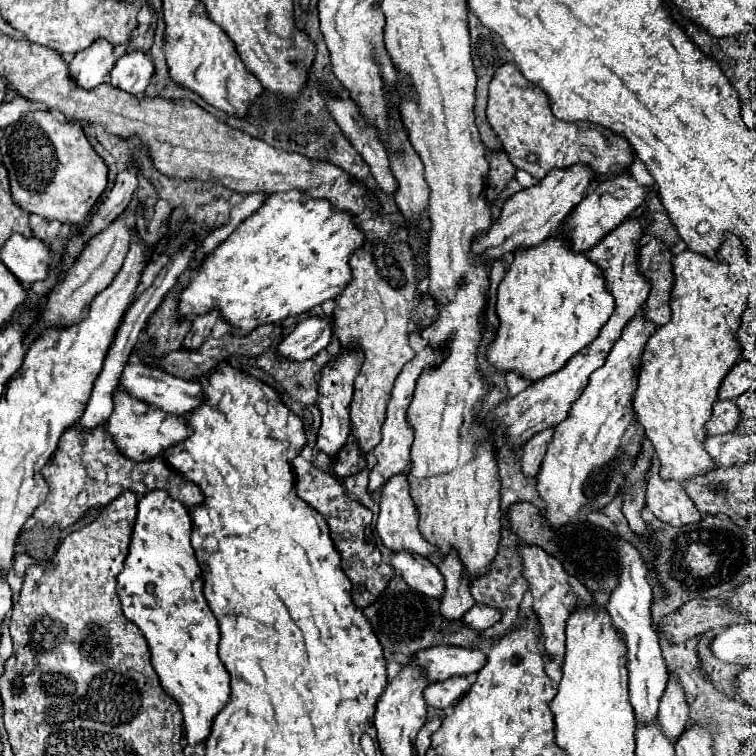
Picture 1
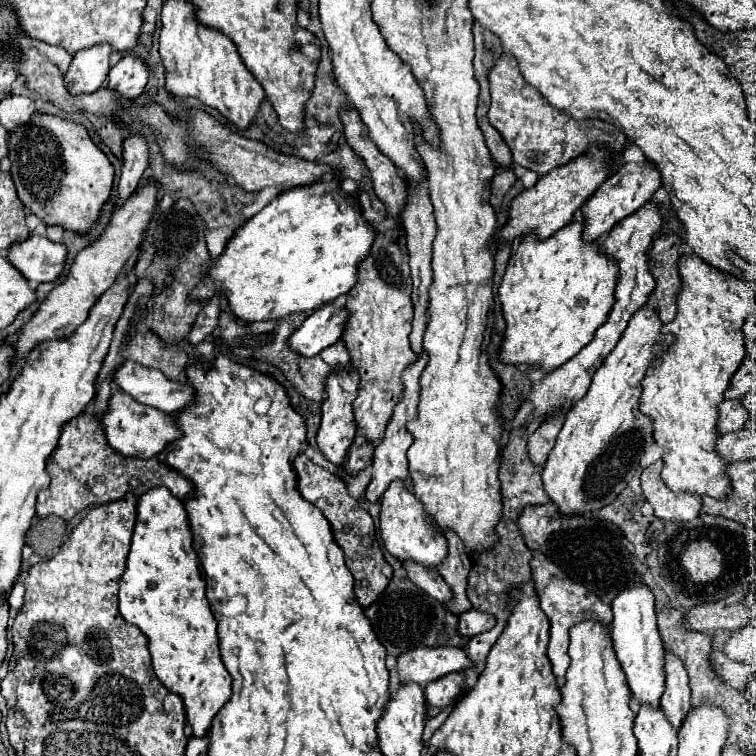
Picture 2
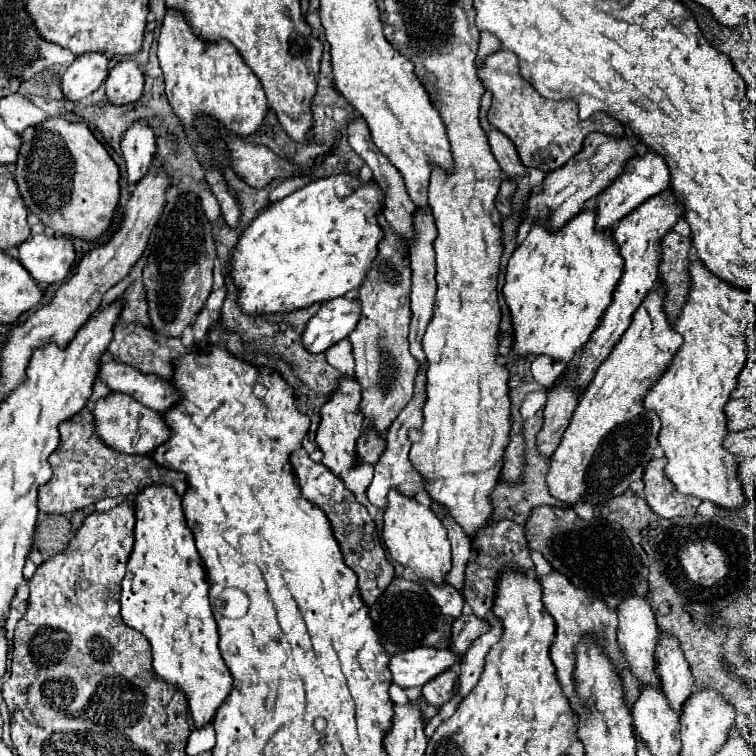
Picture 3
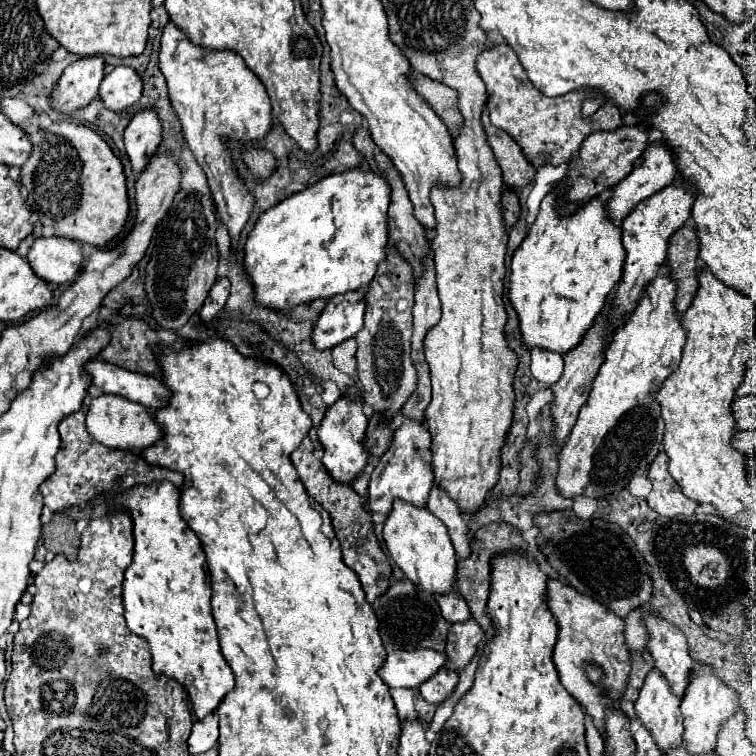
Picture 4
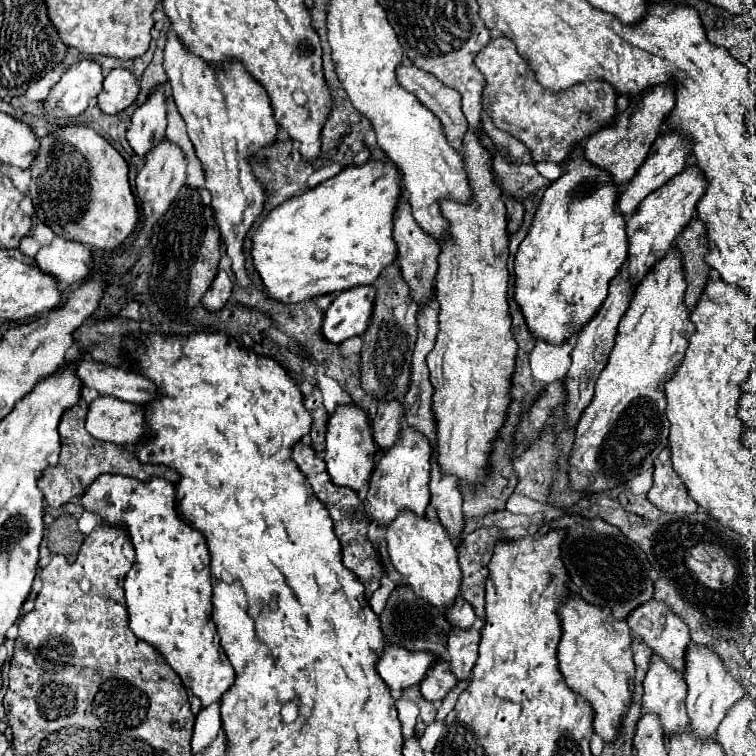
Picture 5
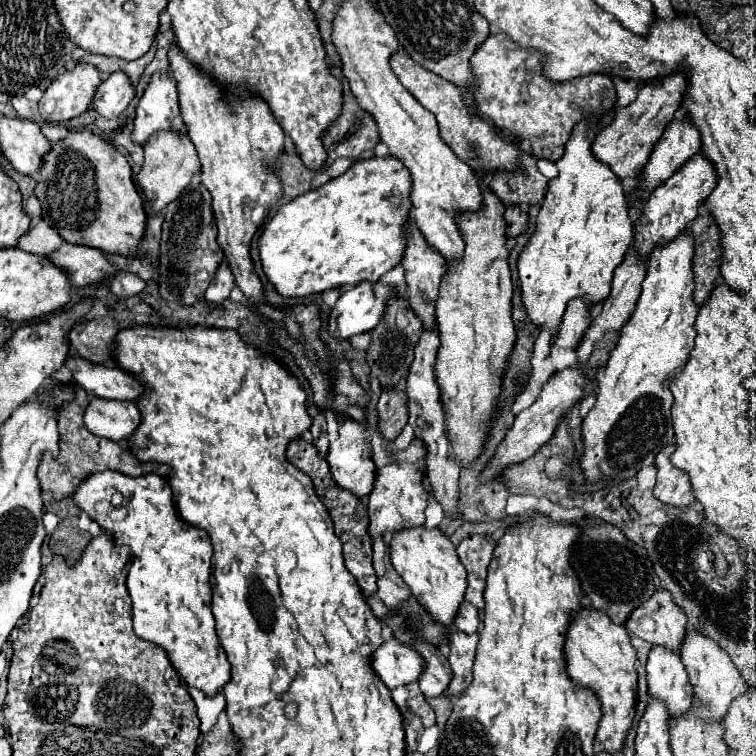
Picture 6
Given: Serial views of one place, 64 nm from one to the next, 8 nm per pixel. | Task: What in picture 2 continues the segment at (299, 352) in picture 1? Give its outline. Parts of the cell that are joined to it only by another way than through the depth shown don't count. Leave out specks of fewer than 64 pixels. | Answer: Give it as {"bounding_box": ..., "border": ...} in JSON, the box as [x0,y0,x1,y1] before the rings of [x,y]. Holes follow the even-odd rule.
{"bounding_box":[192,178,376,356],"border":[[[338,178],[296,186],[272,200],[228,240],[208,280],[198,284],[192,298],[206,302],[220,292],[230,312],[248,324],[314,310],[290,336],[290,346],[302,356],[316,356],[336,344],[346,330],[350,312],[328,302],[356,286],[358,266],[370,254],[374,238],[376,230],[362,216],[358,194],[346,194]]]}

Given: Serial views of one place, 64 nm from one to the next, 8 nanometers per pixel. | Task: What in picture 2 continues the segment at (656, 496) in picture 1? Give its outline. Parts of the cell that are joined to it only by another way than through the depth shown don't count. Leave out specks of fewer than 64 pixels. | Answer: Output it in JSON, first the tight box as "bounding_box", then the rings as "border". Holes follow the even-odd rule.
{"bounding_box":[640,460,702,520],"border":[[[658,460],[652,466],[646,466],[640,476],[644,498],[652,504],[654,516],[658,516],[662,520],[692,520],[692,518],[696,518],[698,510],[702,506],[702,500],[692,494],[672,492],[660,478],[662,466],[664,466],[664,462]]]}

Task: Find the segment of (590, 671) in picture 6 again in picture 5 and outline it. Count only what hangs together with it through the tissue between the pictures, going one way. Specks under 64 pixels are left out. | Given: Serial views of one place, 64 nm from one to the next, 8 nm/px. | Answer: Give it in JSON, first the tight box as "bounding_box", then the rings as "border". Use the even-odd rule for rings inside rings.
{"bounding_box":[558,594,634,742],"border":[[[572,594],[570,600],[560,608],[562,618],[562,640],[558,644],[560,672],[564,674],[566,684],[584,696],[594,712],[594,730],[606,742],[614,742],[622,728],[624,716],[630,710],[632,702],[632,684],[634,684],[634,660],[632,660],[632,636],[628,624],[614,620],[608,608],[596,608]]]}

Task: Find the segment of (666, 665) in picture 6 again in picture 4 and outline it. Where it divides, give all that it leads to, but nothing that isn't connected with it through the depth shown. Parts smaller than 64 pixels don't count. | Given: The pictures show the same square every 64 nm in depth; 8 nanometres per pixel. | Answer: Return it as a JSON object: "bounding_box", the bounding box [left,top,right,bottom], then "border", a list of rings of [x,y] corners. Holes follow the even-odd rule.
{"bounding_box":[636,668,684,750],"border":[[[652,668],[636,700],[636,716],[650,728],[660,750],[680,746],[684,734],[684,716],[680,710],[682,698],[672,692],[670,682],[662,672]]]}

